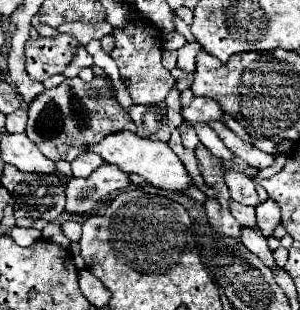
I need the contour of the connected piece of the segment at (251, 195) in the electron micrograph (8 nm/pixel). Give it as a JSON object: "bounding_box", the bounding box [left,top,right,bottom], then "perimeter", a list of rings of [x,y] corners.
{"bounding_box":[223,169,259,207],"perimeter":[[[227,169],[223,177],[225,177],[225,183],[229,187],[233,201],[243,203],[243,205],[253,205],[253,207],[259,205],[259,195],[257,195],[255,183],[249,175],[235,171],[235,169]]]}

